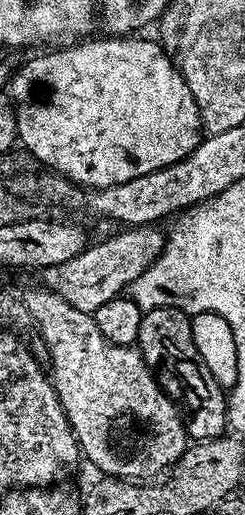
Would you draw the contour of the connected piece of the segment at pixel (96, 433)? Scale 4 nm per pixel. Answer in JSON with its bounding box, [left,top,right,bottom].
[21,285,188,481]

